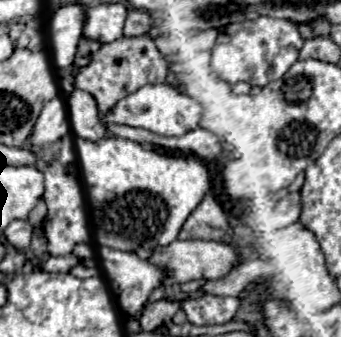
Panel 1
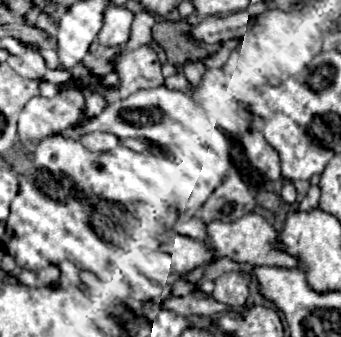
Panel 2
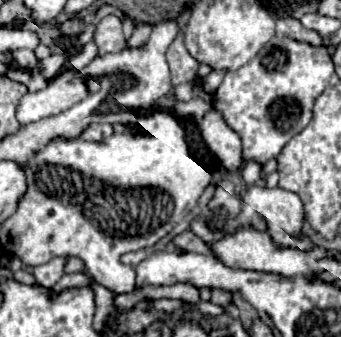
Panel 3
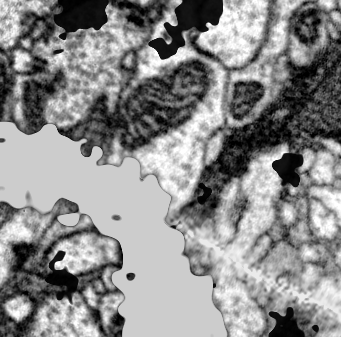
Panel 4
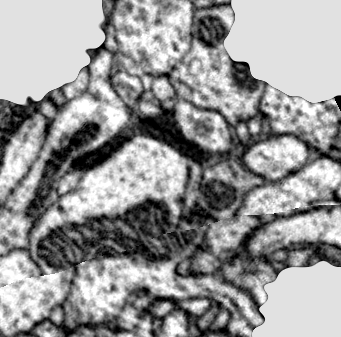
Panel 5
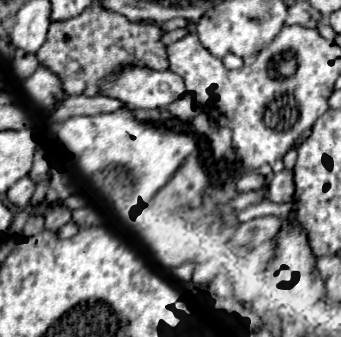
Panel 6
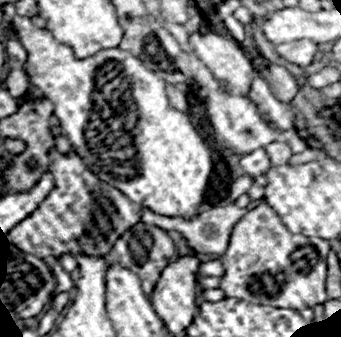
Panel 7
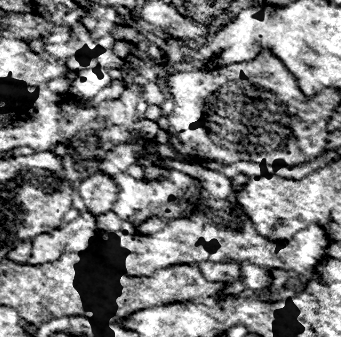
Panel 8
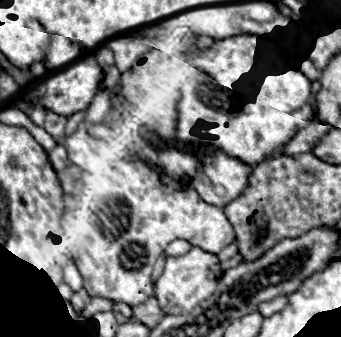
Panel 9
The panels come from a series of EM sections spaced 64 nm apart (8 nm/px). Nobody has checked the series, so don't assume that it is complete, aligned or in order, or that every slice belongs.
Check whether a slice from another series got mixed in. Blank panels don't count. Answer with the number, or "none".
8

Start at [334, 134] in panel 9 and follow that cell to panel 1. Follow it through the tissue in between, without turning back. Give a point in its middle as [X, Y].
[84, 122]

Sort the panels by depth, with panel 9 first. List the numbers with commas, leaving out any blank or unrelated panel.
9, 6, 1, 2, 3, 5, 7, 4

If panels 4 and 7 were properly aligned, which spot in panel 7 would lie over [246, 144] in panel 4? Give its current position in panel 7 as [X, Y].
[194, 75]

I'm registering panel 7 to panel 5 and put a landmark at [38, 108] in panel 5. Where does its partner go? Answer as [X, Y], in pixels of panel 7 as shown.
[253, 72]

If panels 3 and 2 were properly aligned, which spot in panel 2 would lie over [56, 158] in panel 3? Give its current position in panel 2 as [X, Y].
[61, 166]

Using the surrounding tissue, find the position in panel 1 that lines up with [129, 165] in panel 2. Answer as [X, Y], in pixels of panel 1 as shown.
[127, 159]

